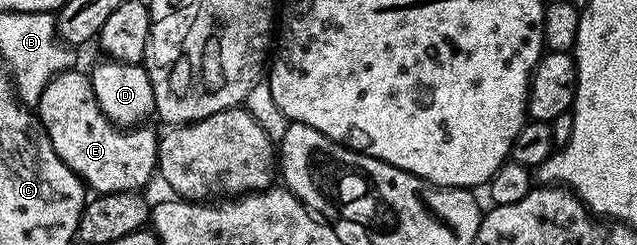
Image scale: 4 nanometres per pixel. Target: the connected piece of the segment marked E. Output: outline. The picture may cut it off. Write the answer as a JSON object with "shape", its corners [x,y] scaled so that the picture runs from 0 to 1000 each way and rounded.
{"shape":[[[115,282],[82,310],[66,376],[60,465],[78,559],[78,592],[85,592],[85,624],[91,624],[143,776],[146,763],[152,800],[193,780],[224,784],[239,710],[240,722],[246,710],[251,584],[246,543],[232,510],[190,527],[177,506],[155,441],[141,318],[132,290]]]}

